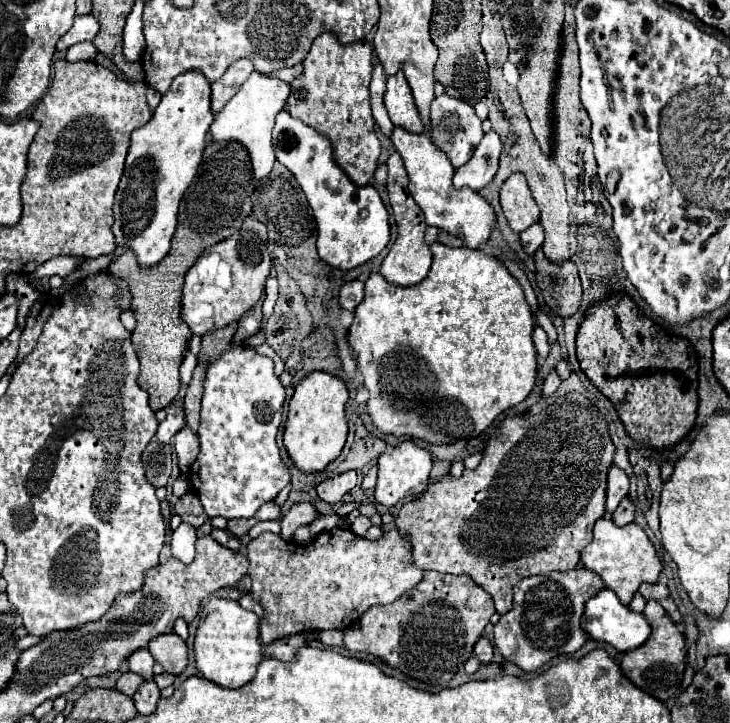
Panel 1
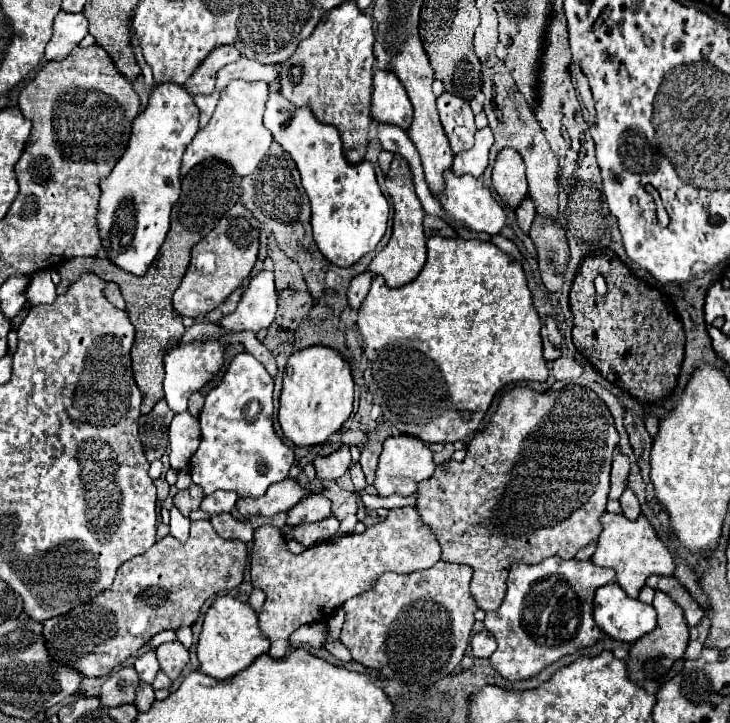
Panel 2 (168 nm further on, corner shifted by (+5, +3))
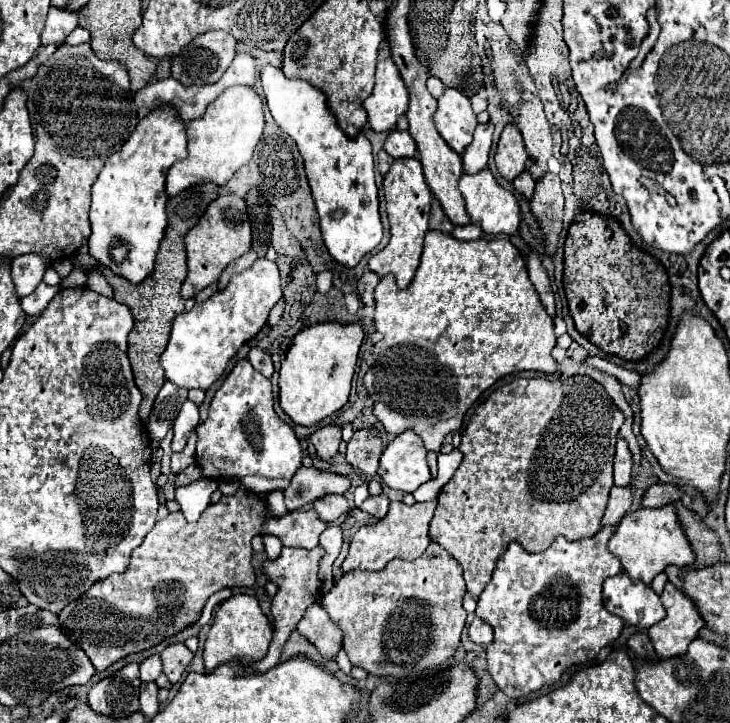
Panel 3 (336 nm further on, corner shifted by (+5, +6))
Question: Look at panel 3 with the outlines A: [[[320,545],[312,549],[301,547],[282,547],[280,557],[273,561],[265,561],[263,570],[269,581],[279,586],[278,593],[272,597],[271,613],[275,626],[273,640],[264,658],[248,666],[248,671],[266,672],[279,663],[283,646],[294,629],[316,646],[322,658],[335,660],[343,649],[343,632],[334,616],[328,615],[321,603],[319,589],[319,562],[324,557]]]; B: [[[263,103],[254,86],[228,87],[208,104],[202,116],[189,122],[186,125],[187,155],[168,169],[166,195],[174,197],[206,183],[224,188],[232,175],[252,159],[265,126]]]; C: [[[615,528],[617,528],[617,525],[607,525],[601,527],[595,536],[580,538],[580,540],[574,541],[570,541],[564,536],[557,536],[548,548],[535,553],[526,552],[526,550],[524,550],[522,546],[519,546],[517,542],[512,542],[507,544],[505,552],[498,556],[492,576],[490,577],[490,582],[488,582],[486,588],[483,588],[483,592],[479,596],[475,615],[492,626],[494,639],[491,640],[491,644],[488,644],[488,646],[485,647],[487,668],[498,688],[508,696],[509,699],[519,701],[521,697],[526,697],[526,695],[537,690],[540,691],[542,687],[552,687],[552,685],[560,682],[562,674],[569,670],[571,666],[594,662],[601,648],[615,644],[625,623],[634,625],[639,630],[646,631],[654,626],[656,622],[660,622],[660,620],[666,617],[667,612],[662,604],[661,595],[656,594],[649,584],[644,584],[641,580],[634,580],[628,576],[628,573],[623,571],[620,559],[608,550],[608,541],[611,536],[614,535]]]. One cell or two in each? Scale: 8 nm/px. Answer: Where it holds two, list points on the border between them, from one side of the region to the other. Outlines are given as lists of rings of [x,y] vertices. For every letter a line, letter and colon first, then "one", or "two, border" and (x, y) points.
A: two, border (320, 600), (314, 601), (303, 612), (296, 624), (297, 627)
B: one
C: two, border (622, 571), (610, 576), (602, 584), (602, 600), (608, 611), (619, 615), (625, 622)

